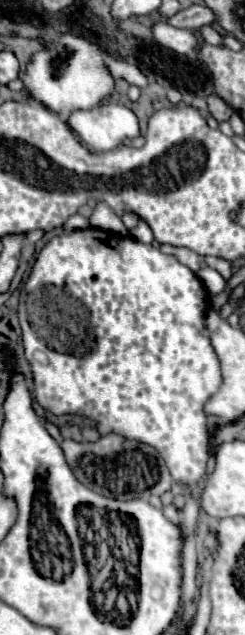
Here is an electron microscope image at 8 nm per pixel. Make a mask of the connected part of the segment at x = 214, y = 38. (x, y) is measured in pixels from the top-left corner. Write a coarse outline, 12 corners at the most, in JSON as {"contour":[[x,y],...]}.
{"contour":[[210,25],[200,29],[200,35],[210,45],[222,45],[222,35]]}

